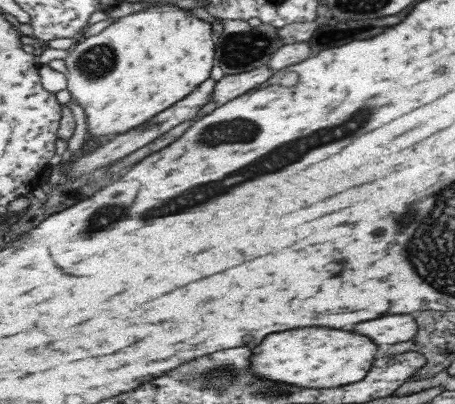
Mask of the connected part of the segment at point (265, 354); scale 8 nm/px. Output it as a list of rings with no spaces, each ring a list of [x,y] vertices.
[[[308,328],[270,334],[254,348],[254,372],[270,380],[308,386],[308,388],[336,388],[360,382],[368,376],[378,354],[378,344],[372,338],[332,328]]]

